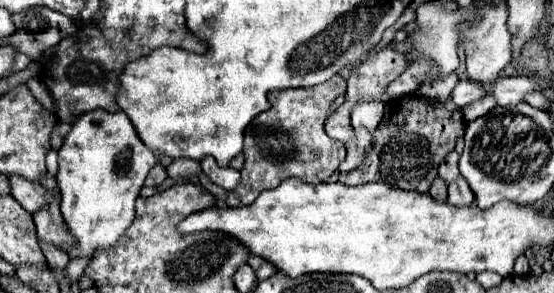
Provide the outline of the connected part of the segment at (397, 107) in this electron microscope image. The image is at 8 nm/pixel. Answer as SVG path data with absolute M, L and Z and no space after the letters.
M416 94L396 98L386 104L384 118L372 134L372 150L360 168L340 174L340 182L346 186L358 186L366 182L384 182L392 188L428 192L430 184L438 174L434 168L444 160L448 152L454 150L456 138L464 134L462 108L454 106L448 98L446 102L428 102Z

